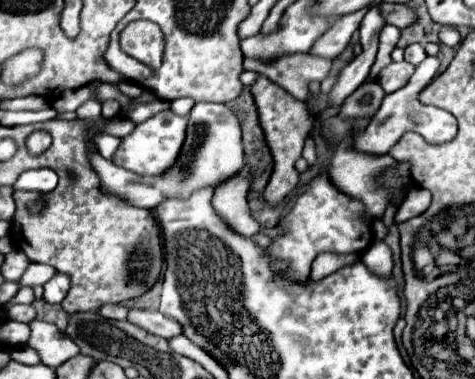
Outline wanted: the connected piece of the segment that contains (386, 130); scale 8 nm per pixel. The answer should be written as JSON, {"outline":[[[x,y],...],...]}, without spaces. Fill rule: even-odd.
{"outline":[[[428,56],[422,64],[416,66],[416,72],[412,74],[412,78],[408,80],[408,84],[404,88],[400,88],[400,90],[396,90],[392,94],[386,94],[386,98],[382,102],[382,108],[370,120],[368,128],[362,134],[354,136],[352,148],[356,152],[364,152],[364,154],[370,154],[370,156],[384,156],[402,138],[402,134],[408,131],[419,133],[430,144],[442,144],[442,142],[452,140],[456,136],[454,116],[450,112],[446,112],[446,110],[436,108],[436,106],[424,106],[418,100],[420,92],[434,80],[434,76],[438,72],[438,66],[440,66],[440,58]]]}

